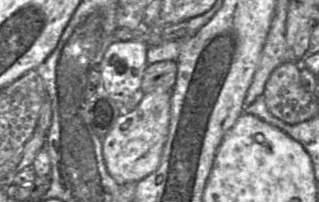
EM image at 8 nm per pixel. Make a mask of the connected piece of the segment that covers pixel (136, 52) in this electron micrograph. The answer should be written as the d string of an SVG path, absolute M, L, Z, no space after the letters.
M114 41L99 65L103 87L118 103L128 101L141 87L149 46L143 41Z

